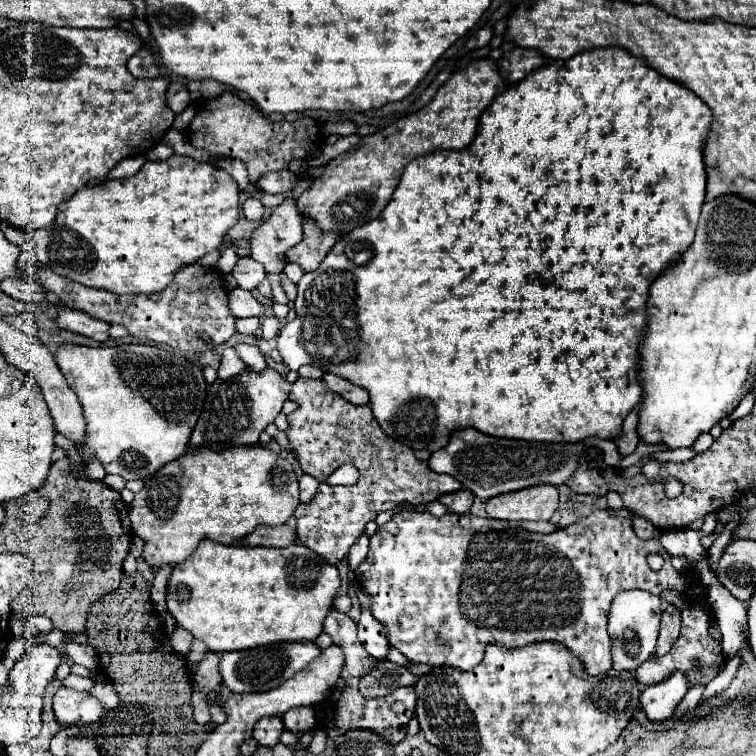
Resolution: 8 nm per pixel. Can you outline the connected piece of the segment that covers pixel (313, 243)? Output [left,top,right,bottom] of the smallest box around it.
[287,223,337,271]

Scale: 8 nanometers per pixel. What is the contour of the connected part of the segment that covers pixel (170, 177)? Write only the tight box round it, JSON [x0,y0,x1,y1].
[33,155,239,293]

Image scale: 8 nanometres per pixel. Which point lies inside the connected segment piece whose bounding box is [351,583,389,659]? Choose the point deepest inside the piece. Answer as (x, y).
(373, 636)

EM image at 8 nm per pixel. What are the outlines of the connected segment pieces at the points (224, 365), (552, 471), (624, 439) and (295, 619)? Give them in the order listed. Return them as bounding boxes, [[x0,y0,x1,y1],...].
[[217,347,245,379],[429,427,595,499],[615,409,639,455],[167,541,337,651]]

